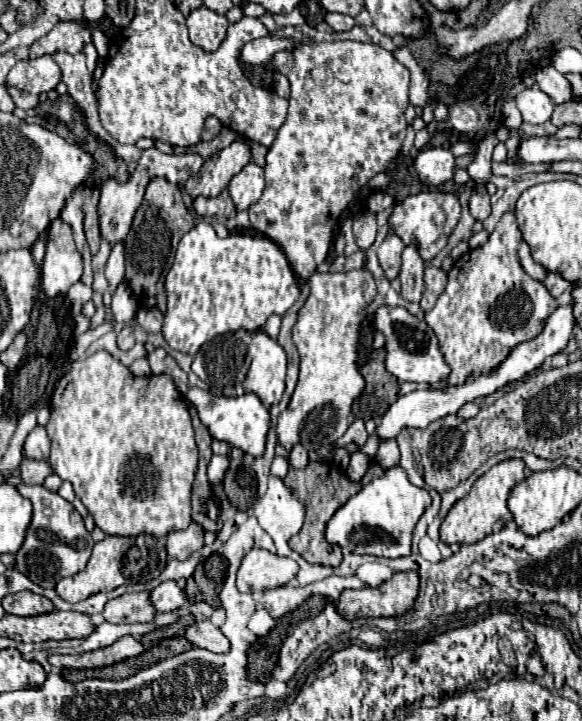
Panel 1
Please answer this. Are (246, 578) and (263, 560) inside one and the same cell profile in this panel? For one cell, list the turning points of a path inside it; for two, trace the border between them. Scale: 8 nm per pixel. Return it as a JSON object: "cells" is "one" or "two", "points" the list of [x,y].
{"cells":"one","points":[[256,572]]}

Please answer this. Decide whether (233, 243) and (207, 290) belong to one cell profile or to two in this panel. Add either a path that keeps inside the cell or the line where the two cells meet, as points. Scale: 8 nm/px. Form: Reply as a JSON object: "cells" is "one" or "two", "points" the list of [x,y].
{"cells":"one","points":[[209,255],[206,284]]}

